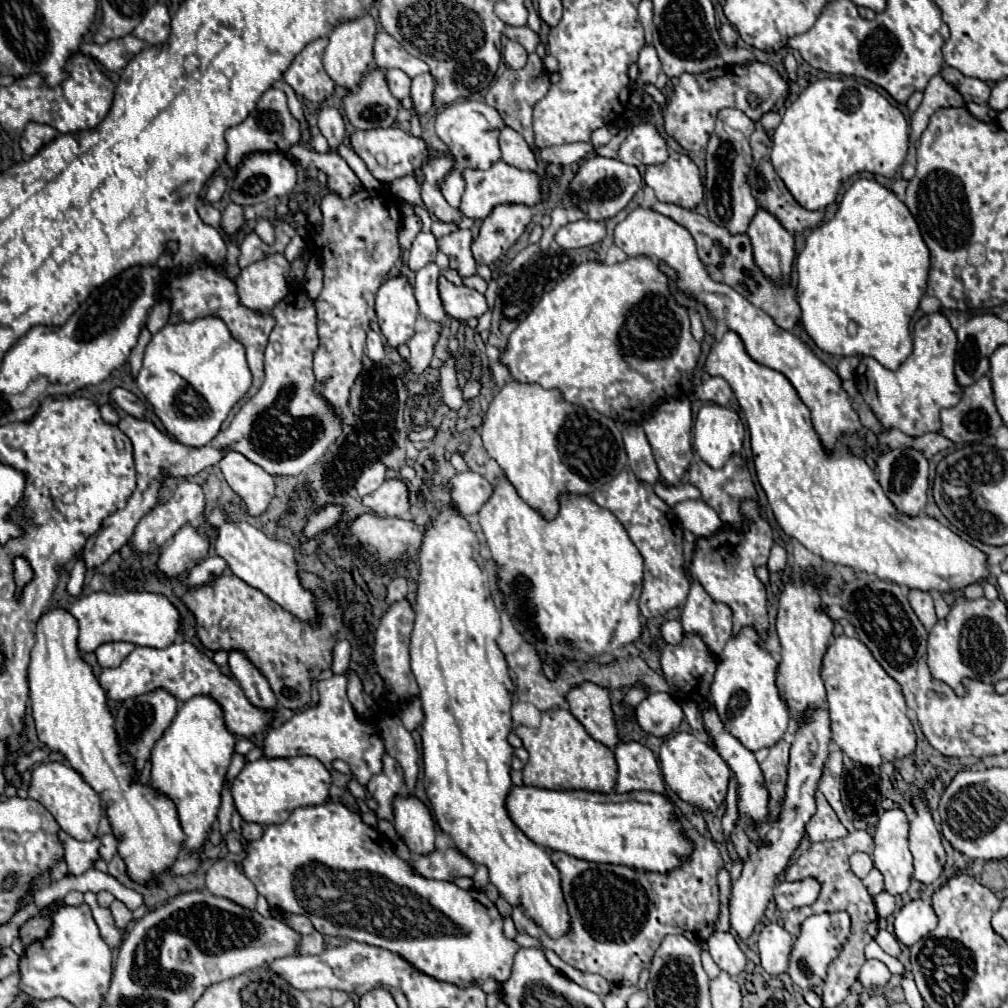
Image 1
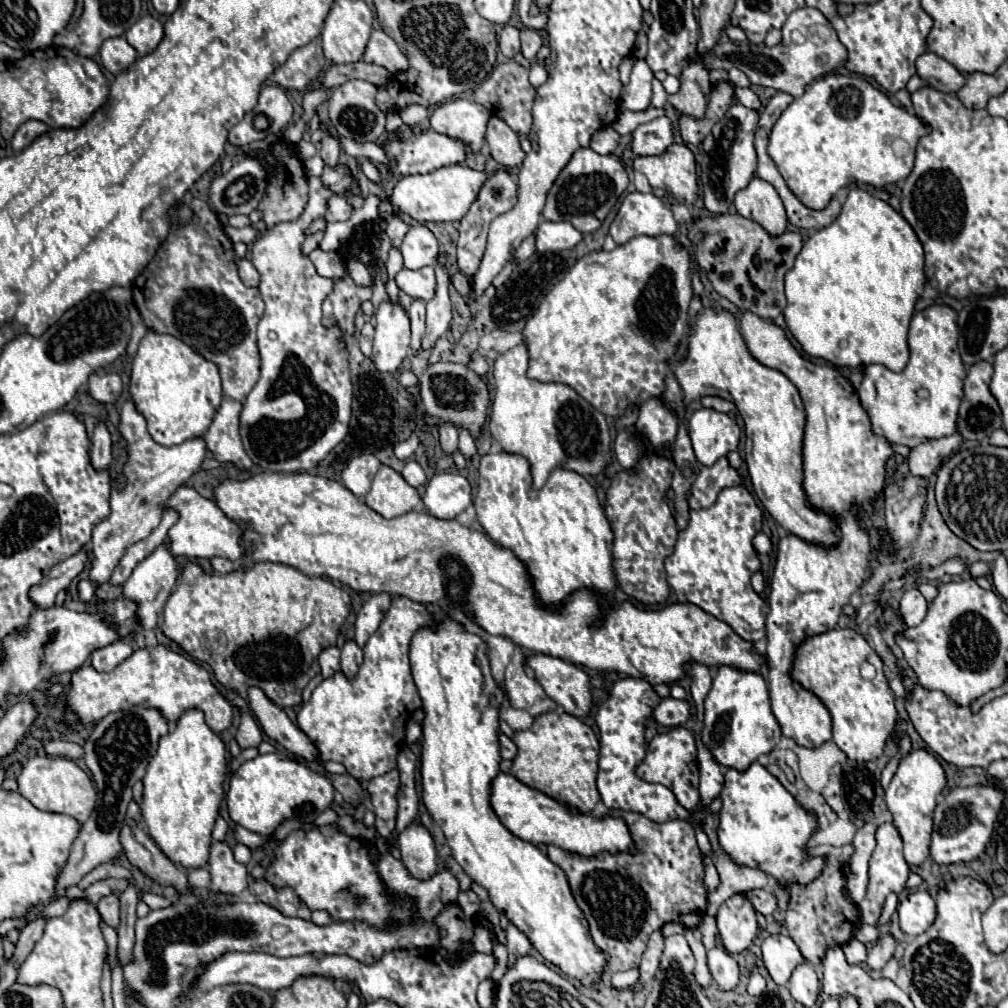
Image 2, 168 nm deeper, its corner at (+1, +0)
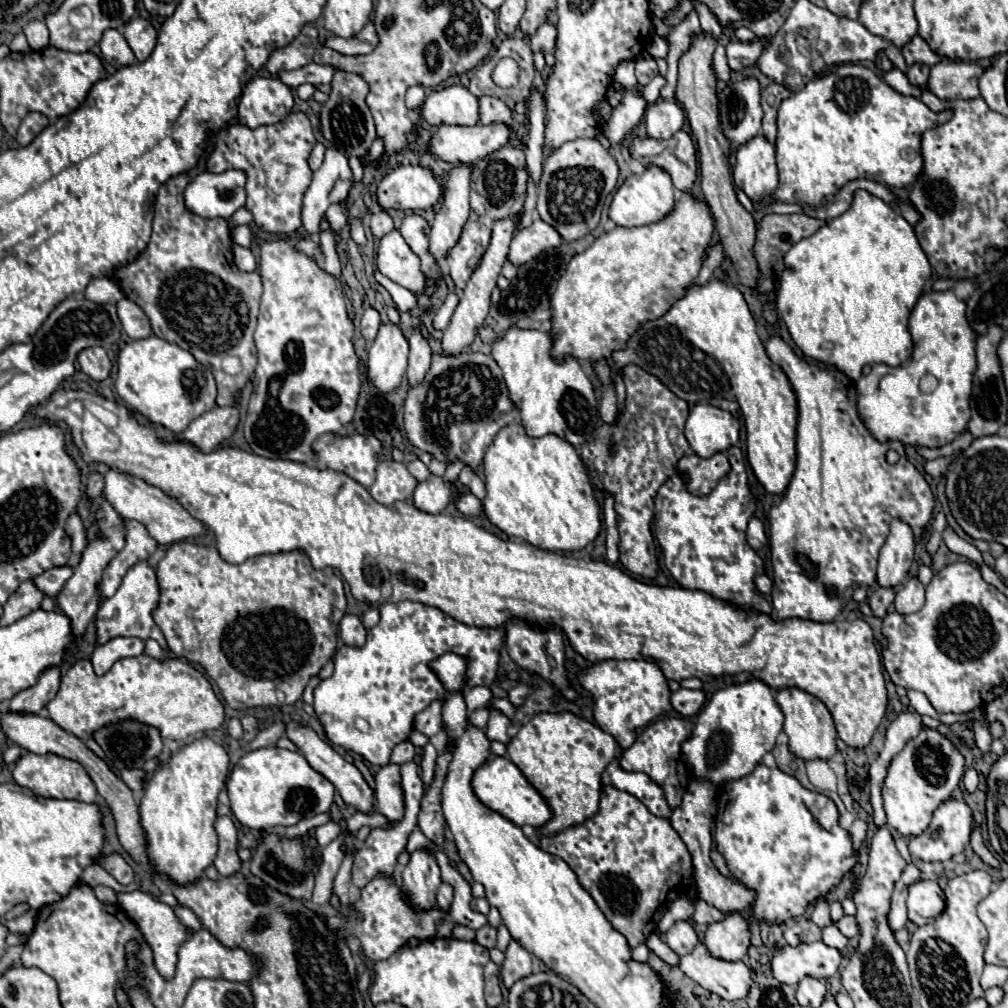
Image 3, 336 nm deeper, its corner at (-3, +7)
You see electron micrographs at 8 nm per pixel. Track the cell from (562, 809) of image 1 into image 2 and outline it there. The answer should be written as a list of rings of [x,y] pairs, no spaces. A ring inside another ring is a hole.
[[[500,772],[492,780],[492,794],[490,804],[494,812],[498,814],[500,822],[518,838],[532,842],[532,844],[554,844],[562,850],[576,852],[582,856],[596,856],[600,852],[632,852],[636,854],[638,848],[632,840],[632,832],[628,824],[622,818],[616,816],[596,816],[596,814],[584,814],[574,808],[570,808],[564,802],[558,802],[544,792],[538,792],[520,780],[516,780],[512,774]]]

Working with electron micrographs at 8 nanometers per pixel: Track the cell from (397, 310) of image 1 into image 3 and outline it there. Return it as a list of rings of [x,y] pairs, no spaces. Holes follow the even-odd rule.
[[[384,323],[368,349],[366,361],[368,381],[380,393],[392,393],[406,373],[406,363],[408,363],[406,337],[396,325]]]

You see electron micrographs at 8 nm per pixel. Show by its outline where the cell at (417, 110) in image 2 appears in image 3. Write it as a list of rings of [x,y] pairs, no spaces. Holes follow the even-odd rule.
[[[414,85],[406,91],[406,107],[414,109],[414,107],[420,107],[424,103],[424,97],[426,97],[426,87],[422,85]]]

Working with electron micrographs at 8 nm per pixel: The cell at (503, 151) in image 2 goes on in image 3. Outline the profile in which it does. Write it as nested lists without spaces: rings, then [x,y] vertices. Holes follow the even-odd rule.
[[[478,97],[480,103],[480,123],[506,123],[512,125],[512,113],[510,109],[498,99],[498,97]]]

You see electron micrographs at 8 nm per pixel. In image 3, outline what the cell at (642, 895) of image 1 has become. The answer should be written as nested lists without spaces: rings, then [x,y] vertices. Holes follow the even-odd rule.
[[[602,787],[600,811],[582,825],[554,837],[542,837],[540,849],[564,859],[592,895],[606,919],[634,949],[656,929],[660,911],[680,895],[696,897],[692,857],[668,819],[652,817],[636,797],[616,787]]]

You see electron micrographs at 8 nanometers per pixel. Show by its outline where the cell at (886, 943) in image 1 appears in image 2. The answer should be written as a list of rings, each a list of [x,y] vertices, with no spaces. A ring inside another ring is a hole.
[[[860,924],[860,932],[856,932],[856,940],[860,942],[870,942],[876,944],[880,940],[880,930],[878,926],[870,926],[870,924]]]

